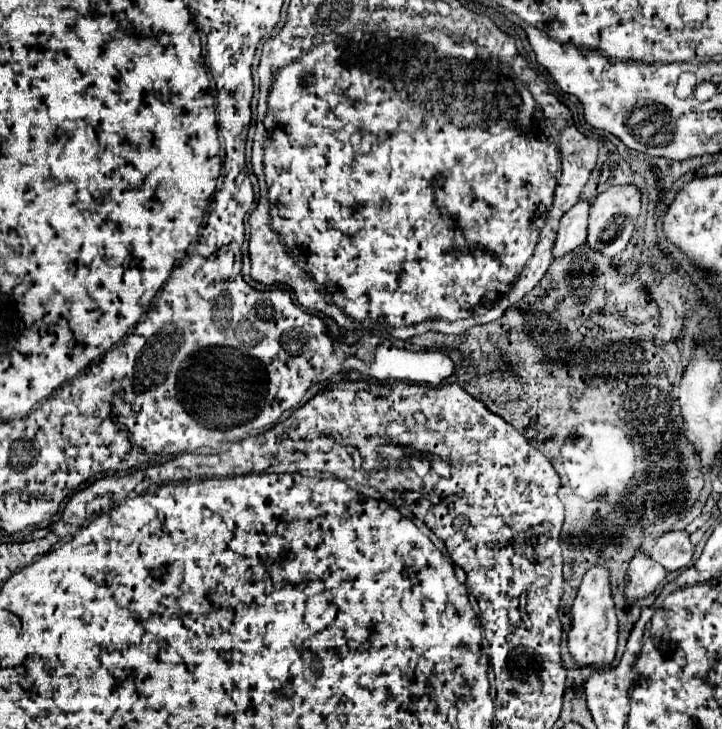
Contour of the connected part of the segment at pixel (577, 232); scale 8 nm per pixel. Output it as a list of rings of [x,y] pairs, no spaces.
[[[578,200],[560,220],[558,238],[554,244],[554,256],[564,256],[566,252],[574,250],[576,246],[586,242],[588,232],[588,214],[590,214],[590,200]]]

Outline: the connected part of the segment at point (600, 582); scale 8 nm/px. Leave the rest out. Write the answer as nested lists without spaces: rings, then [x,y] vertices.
[[[602,564],[592,566],[578,588],[576,602],[572,606],[572,628],[568,632],[568,648],[574,660],[582,666],[606,666],[616,656],[618,620],[614,612],[614,598],[610,588],[610,570]]]

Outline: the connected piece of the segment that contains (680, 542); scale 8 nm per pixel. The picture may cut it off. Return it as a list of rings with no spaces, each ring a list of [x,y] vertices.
[[[672,530],[662,534],[650,550],[650,556],[660,562],[668,572],[678,568],[686,568],[692,560],[692,544],[690,534],[686,530]]]

